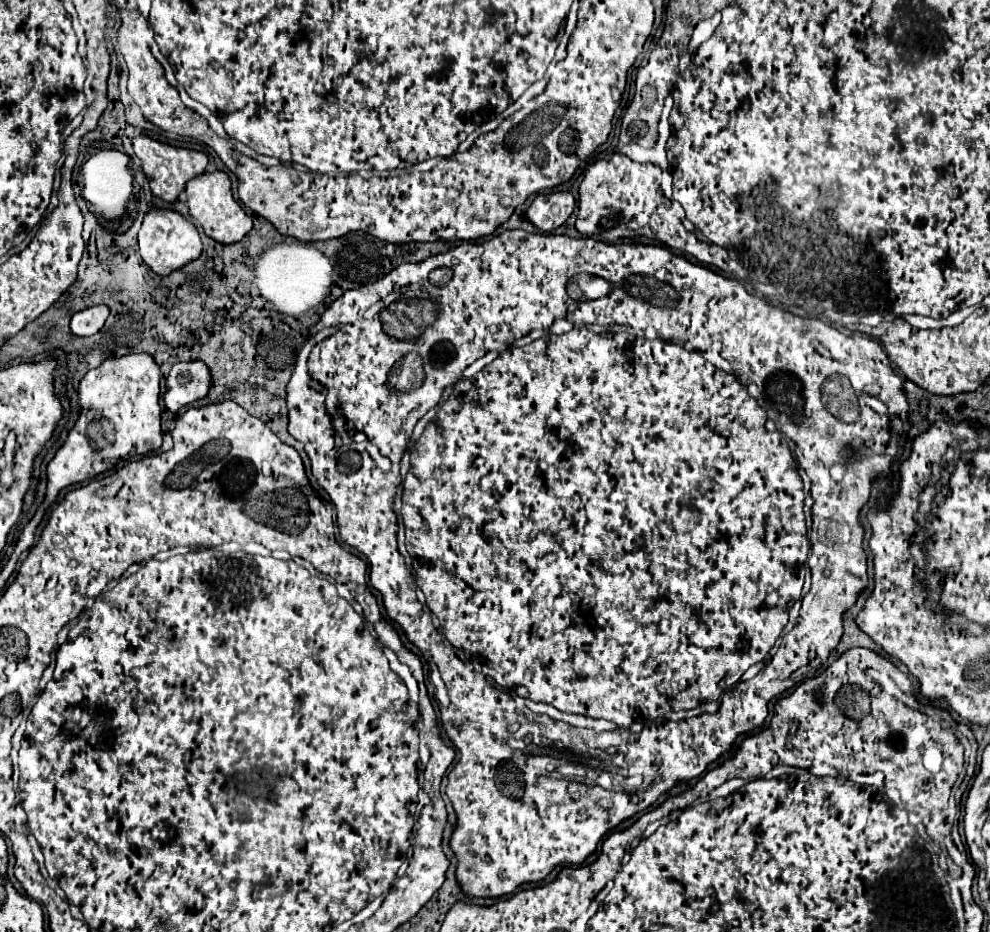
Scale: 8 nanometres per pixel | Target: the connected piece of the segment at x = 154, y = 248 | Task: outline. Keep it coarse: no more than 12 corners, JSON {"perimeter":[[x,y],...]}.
{"perimeter":[[150,210],[140,256],[168,276],[198,260],[196,226],[174,210]]}

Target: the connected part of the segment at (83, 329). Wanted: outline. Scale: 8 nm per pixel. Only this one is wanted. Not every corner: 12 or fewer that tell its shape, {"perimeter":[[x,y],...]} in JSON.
{"perimeter":[[106,306],[76,312],[70,322],[74,336],[94,336],[106,322]]}

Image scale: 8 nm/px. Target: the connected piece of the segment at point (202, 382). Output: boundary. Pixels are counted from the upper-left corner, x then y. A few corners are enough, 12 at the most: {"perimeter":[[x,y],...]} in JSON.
{"perimeter":[[178,362],[166,378],[170,412],[208,394],[204,362]]}

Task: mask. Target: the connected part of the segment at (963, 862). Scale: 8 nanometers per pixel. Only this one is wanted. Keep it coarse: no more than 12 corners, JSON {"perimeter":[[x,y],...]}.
{"perimeter":[[958,846],[948,849],[948,855],[954,863],[964,867],[972,863],[967,859],[967,851],[958,850]]}

